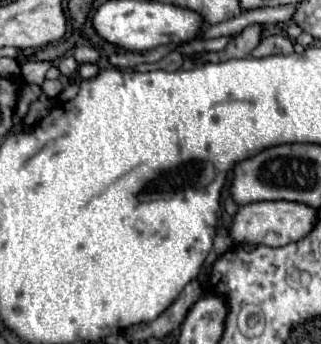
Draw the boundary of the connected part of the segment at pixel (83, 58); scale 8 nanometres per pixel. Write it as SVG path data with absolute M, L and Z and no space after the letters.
M81 45L81 47L77 47L77 51L75 51L75 59L77 59L77 63L95 63L95 61L99 59L99 53L97 53L93 47Z

